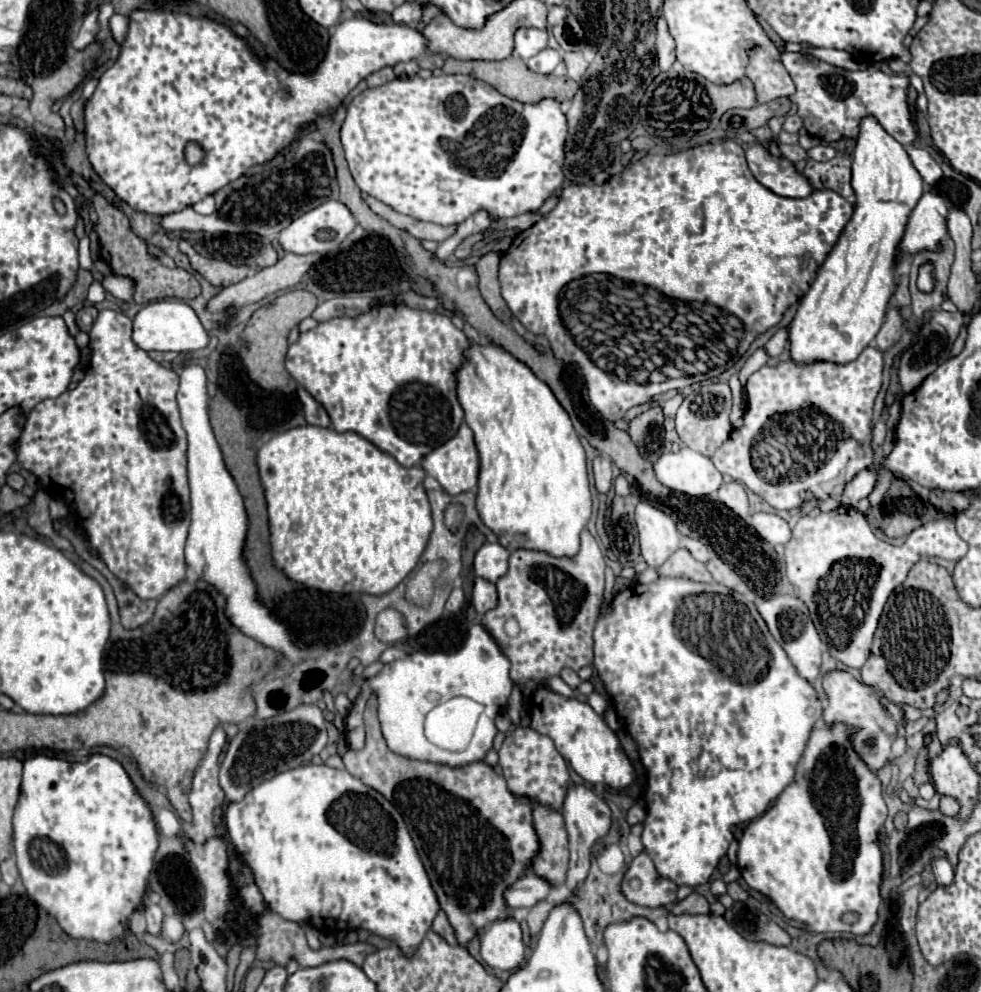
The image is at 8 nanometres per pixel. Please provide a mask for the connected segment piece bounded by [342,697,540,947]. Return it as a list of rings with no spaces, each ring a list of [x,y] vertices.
[[[370,697],[364,713],[366,721],[366,747],[360,751],[348,749],[344,753],[346,769],[362,779],[362,783],[380,791],[404,817],[410,835],[416,843],[418,855],[424,863],[424,869],[430,877],[432,889],[438,897],[440,909],[446,913],[458,945],[468,947],[468,943],[482,933],[490,923],[500,919],[514,919],[514,909],[508,907],[504,893],[514,885],[534,863],[534,857],[540,851],[538,835],[534,831],[534,799],[514,795],[508,791],[506,779],[498,775],[484,761],[476,761],[464,767],[450,767],[430,761],[416,761],[392,753],[380,733],[380,723],[376,715],[376,697]]]

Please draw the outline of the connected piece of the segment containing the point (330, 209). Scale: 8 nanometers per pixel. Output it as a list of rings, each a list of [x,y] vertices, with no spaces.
[[[330,199],[330,201],[314,207],[312,211],[300,215],[298,219],[294,219],[286,229],[282,229],[278,241],[284,247],[284,251],[288,251],[288,253],[300,253],[300,255],[328,253],[328,251],[336,249],[354,227],[356,227],[356,221],[354,221],[350,209],[344,203]]]

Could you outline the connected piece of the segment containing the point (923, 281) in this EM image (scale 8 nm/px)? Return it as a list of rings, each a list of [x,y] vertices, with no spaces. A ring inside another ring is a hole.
[[[924,265],[920,267],[920,275],[918,275],[918,287],[922,291],[930,291],[934,287],[934,281],[932,281],[932,275],[930,275],[930,265]]]

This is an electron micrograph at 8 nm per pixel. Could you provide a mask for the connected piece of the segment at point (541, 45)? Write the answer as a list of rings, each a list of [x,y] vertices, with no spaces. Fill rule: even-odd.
[[[520,29],[516,31],[516,53],[526,61],[538,51],[548,47],[548,33],[540,29]]]

